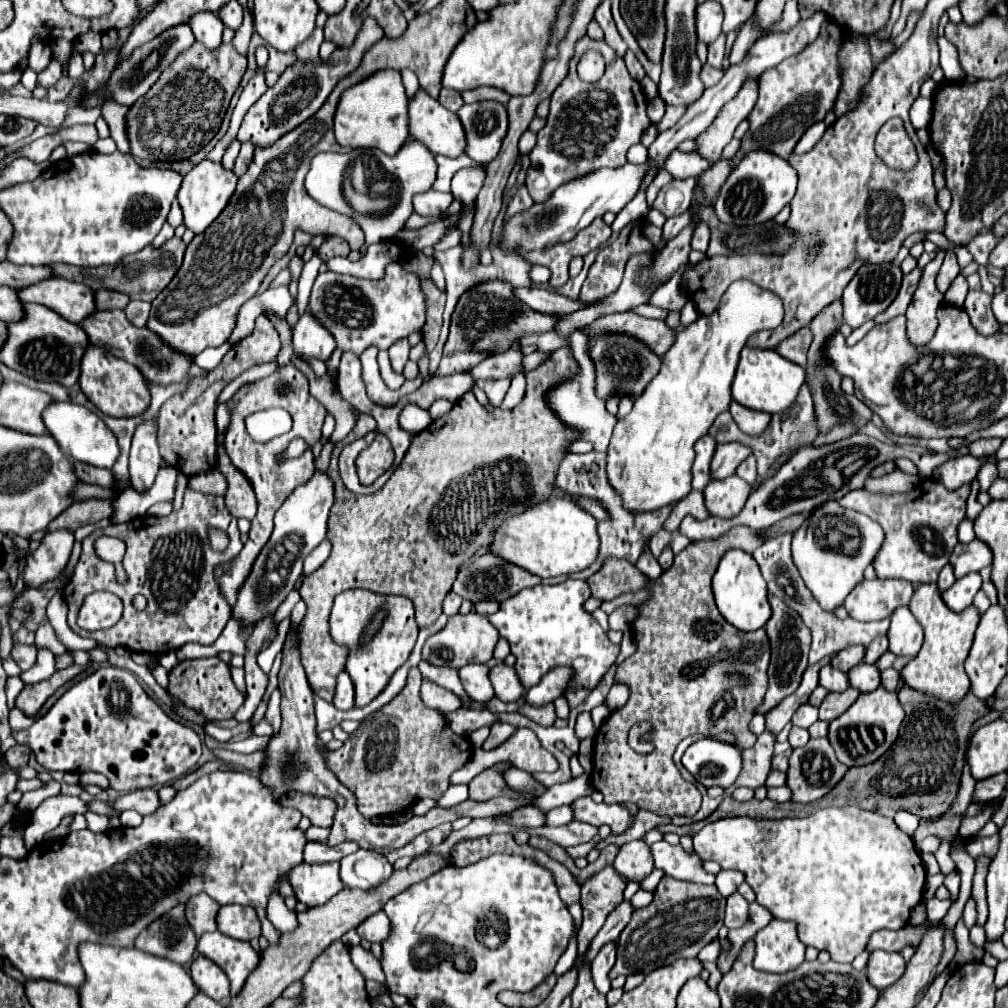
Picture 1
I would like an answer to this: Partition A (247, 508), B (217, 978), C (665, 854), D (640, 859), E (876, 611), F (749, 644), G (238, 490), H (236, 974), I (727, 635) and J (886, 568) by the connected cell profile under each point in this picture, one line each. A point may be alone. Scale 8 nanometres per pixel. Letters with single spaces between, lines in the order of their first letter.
A G
B
C
D
E
F I
H
J

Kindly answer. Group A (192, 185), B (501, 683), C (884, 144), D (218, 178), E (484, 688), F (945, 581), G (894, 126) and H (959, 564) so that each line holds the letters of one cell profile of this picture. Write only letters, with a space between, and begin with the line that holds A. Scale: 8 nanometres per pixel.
A D
B
C G
E
F
H

